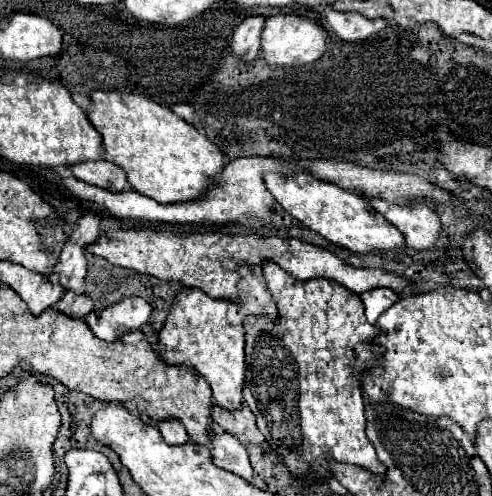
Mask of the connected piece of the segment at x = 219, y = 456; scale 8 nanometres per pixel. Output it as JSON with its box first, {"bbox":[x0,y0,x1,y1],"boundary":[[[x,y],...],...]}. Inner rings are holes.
{"bbox":[209,430,253,480],"boundary":[[[211,430],[209,448],[211,448],[211,458],[213,458],[215,466],[221,466],[223,470],[235,472],[237,476],[241,476],[245,480],[251,480],[253,470],[249,464],[247,450],[235,436],[231,436],[229,432],[217,434]]]}

